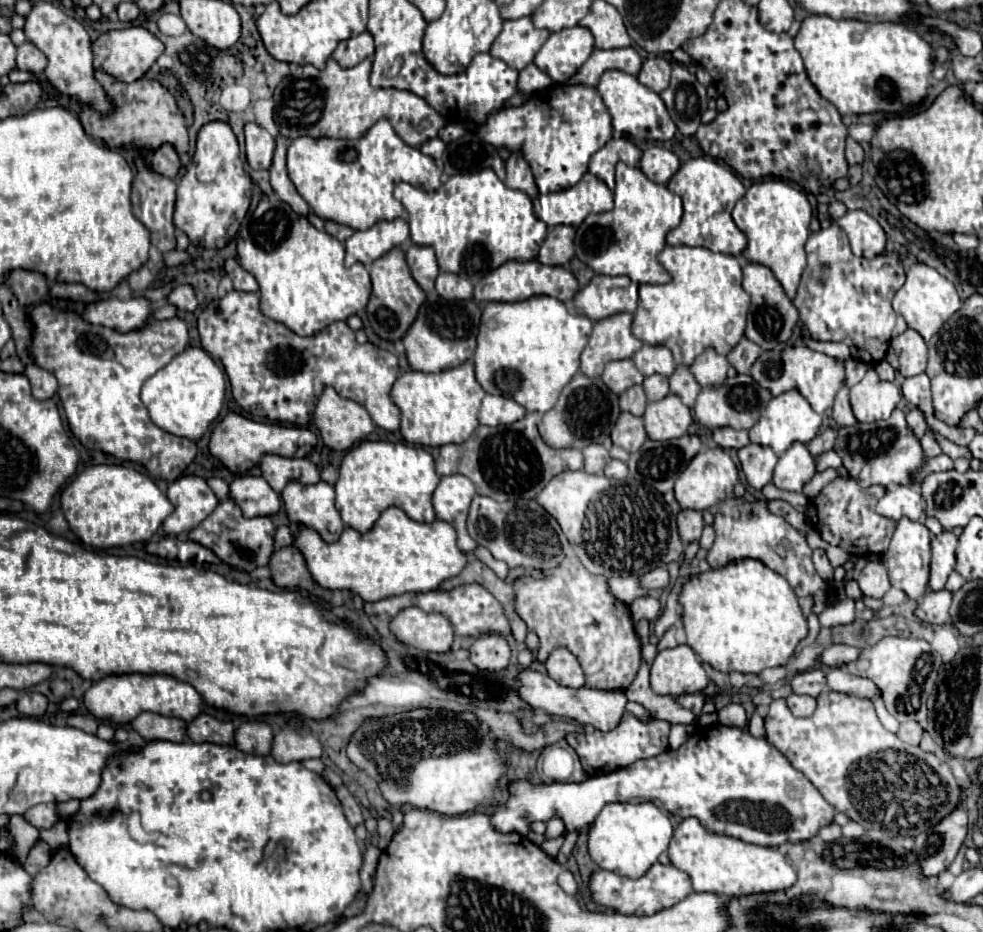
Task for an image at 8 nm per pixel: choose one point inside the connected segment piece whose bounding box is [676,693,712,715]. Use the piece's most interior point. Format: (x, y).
(695, 702)

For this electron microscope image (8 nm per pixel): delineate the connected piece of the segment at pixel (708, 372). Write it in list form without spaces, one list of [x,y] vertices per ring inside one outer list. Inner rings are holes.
[[[708,347],[702,355],[698,355],[694,359],[694,363],[690,365],[690,371],[692,371],[694,379],[700,383],[700,387],[720,385],[726,379],[728,361],[724,355],[718,355],[716,349]]]

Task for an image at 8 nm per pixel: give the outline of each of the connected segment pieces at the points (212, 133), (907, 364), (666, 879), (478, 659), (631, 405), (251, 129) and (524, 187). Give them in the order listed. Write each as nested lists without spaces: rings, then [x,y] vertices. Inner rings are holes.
[[[210,121],[198,131],[192,165],[178,183],[174,225],[176,229],[182,229],[190,237],[190,243],[206,247],[206,249],[222,249],[238,233],[238,227],[248,213],[248,207],[250,207],[250,177],[244,173],[238,139],[228,123]]]
[[[906,329],[892,341],[892,347],[900,359],[900,369],[898,369],[900,375],[914,377],[918,373],[924,373],[928,355],[926,355],[926,343],[918,331]]]
[[[654,863],[650,867],[650,871],[640,879],[626,879],[616,873],[598,869],[598,871],[590,873],[588,887],[590,887],[594,903],[620,911],[622,915],[654,915],[662,909],[674,907],[676,903],[680,903],[684,897],[688,897],[692,893],[690,877],[684,871],[680,871],[678,867],[662,865],[662,863]]]
[[[498,633],[480,635],[470,647],[470,659],[482,671],[500,671],[510,661],[510,645]]]
[[[634,385],[630,387],[628,391],[624,391],[620,395],[620,409],[622,411],[628,411],[632,415],[644,415],[644,407],[646,407],[646,395],[644,395],[644,389],[642,385]]]
[[[246,123],[246,159],[252,169],[268,169],[272,165],[272,155],[276,141],[274,137],[260,127],[258,123]]]
[[[514,151],[508,161],[506,161],[506,185],[512,187],[512,189],[520,189],[524,193],[528,193],[530,197],[538,193],[536,189],[536,183],[532,179],[532,171],[530,171],[530,165],[528,161],[522,157],[520,151]]]

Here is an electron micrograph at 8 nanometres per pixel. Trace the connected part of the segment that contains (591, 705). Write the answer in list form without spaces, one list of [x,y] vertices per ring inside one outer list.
[[[522,671],[520,673],[520,697],[530,703],[534,709],[542,709],[548,715],[554,717],[566,717],[566,719],[574,719],[582,725],[592,725],[600,731],[610,731],[612,727],[616,727],[616,723],[620,723],[620,719],[626,713],[626,695],[620,691],[598,691],[598,689],[570,689],[570,687],[562,687],[558,685],[548,673],[540,673],[540,671]]]

